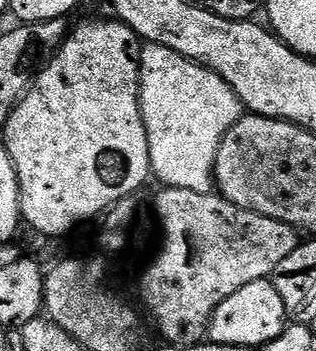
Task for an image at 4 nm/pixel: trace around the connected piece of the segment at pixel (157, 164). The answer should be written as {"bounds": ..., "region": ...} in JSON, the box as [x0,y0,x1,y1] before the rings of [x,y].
{"bounds":[138,44,244,196],"region":[[[142,44],[142,54],[138,57],[138,105],[142,108],[142,121],[146,127],[146,137],[148,138],[148,150],[150,151],[150,170],[153,179],[159,180],[159,185],[167,188],[179,188],[180,190],[190,190],[201,196],[211,195],[212,189],[215,187],[214,179],[214,159],[222,145],[222,139],[228,134],[228,130],[232,130],[232,126],[244,115],[244,109],[240,98],[234,92],[232,86],[228,86],[228,82],[224,82],[224,78],[220,78],[214,73],[213,68],[207,68],[205,64],[198,64],[194,60],[190,60],[186,56],[181,56],[179,52],[174,52],[170,48],[165,48],[163,44]]]}

